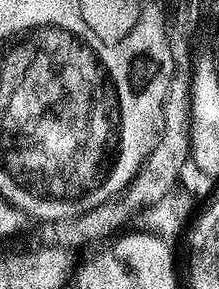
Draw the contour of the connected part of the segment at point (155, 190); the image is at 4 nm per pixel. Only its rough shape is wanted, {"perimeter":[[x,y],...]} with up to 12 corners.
{"perimeter":[[188,77],[167,89],[159,140],[114,200],[44,223],[42,243],[80,250],[176,187],[189,164]]}

